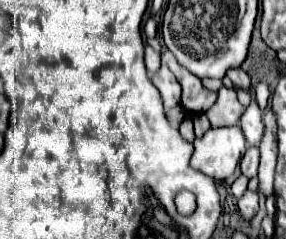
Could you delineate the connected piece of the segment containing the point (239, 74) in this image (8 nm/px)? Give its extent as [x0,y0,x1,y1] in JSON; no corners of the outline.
[226,68,250,90]

